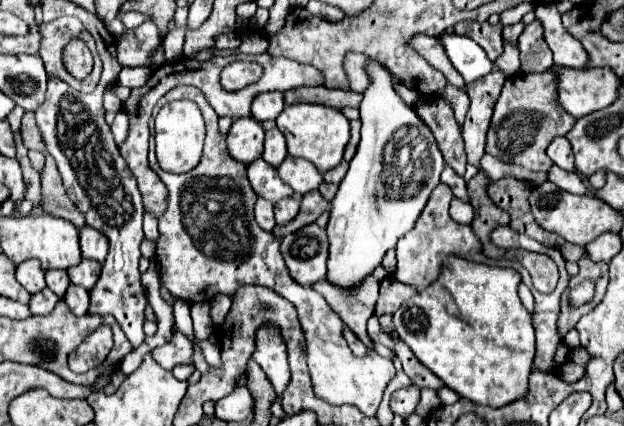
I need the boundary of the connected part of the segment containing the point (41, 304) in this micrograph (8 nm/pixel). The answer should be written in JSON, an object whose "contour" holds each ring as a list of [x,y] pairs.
{"contour":[[[45,288],[45,290],[41,290],[41,292],[37,292],[37,294],[31,296],[29,310],[31,310],[33,316],[41,316],[41,314],[51,312],[57,302],[59,302],[59,296],[55,296],[49,288]]]}

